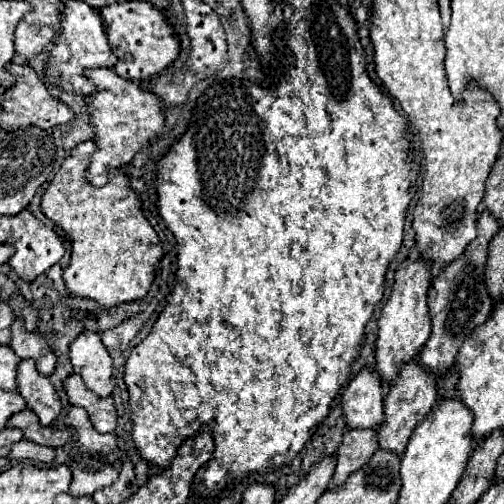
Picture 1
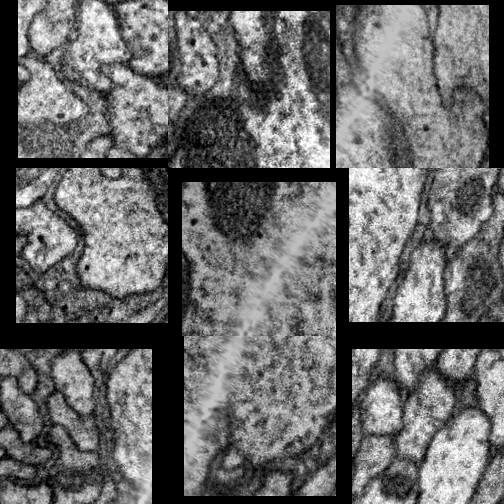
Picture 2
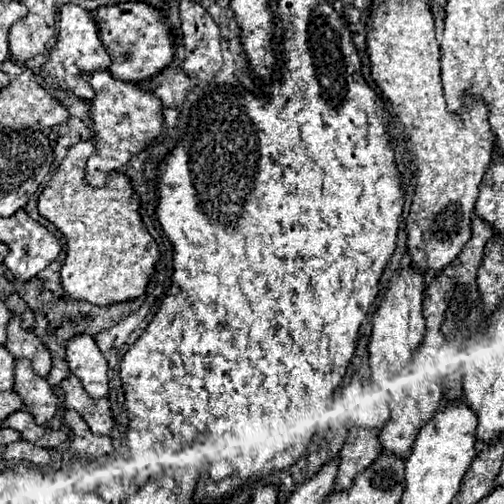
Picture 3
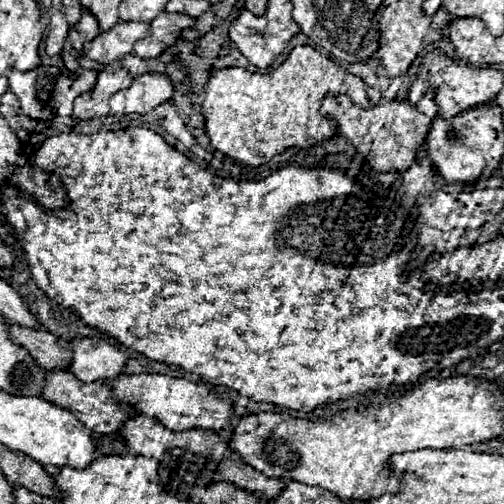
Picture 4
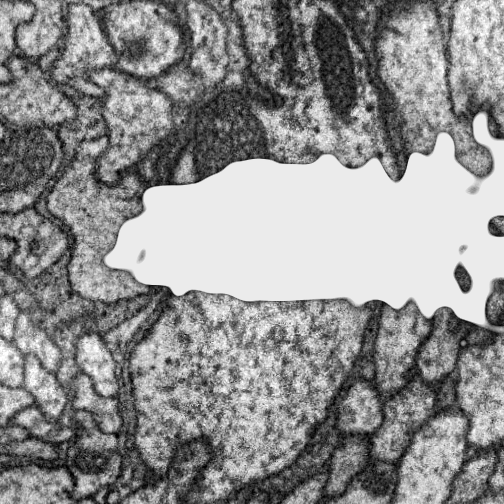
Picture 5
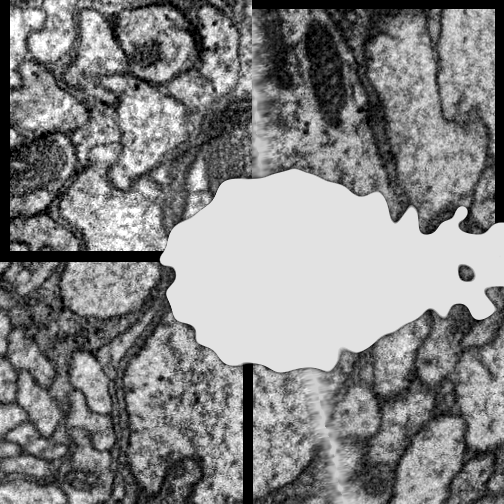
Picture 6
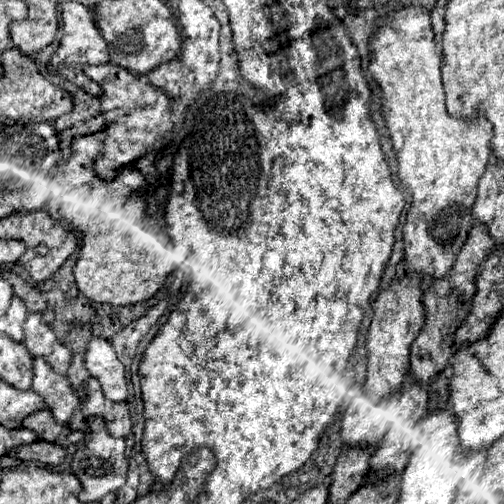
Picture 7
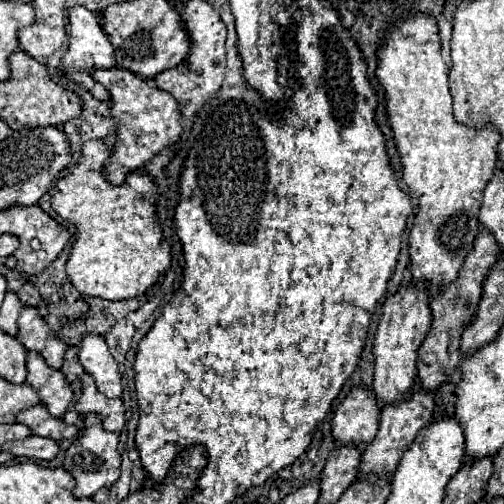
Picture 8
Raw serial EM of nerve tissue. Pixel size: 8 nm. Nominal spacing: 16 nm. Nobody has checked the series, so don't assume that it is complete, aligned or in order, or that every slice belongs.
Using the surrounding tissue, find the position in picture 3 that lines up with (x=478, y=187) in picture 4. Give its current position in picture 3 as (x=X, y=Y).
(x=179, y=29)

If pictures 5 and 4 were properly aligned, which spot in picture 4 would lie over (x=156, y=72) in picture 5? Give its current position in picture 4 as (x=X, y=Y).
(x=433, y=157)

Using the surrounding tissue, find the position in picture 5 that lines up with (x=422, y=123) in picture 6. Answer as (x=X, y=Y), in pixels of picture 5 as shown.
(x=433, y=122)

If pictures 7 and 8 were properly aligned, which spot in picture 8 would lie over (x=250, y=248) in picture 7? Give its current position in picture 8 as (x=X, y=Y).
(x=257, y=252)

